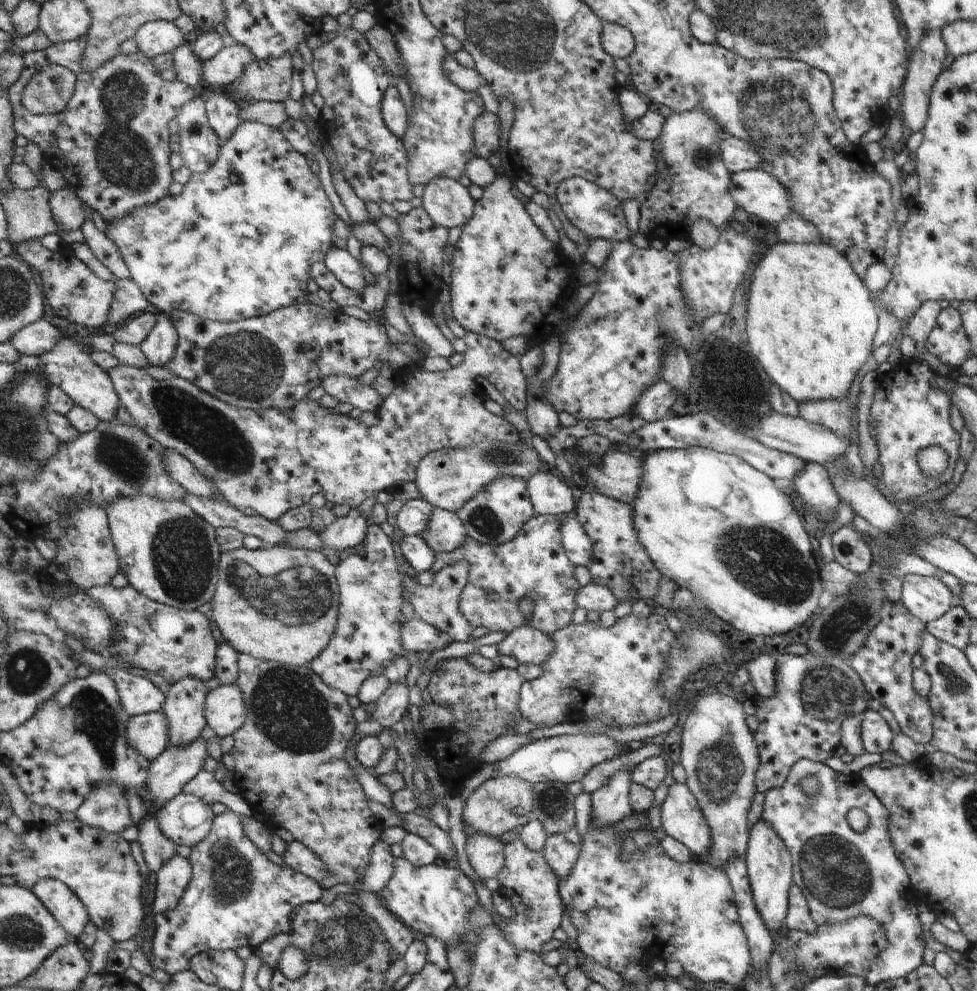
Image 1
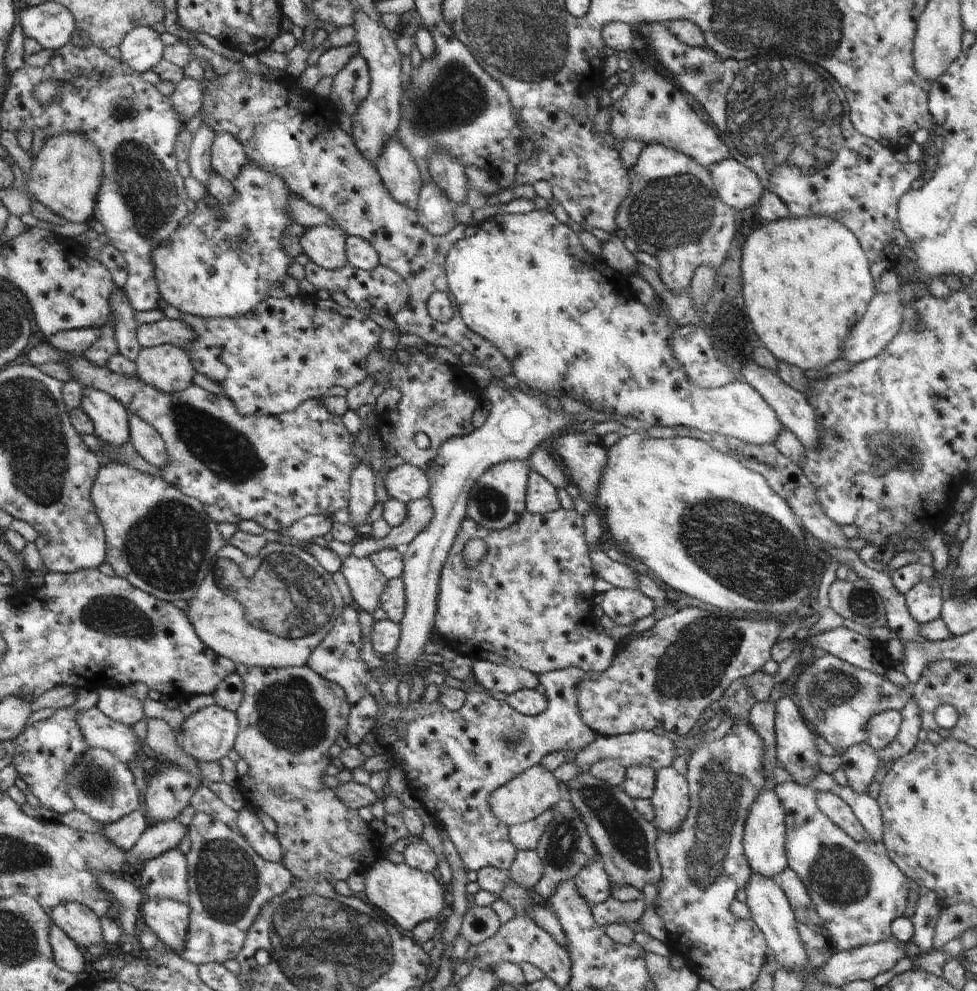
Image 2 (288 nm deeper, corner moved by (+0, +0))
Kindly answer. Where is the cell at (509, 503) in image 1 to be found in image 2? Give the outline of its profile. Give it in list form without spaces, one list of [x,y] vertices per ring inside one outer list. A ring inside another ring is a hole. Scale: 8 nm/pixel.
[[[501,462],[483,474],[473,490],[473,498],[469,502],[469,520],[489,528],[489,530],[507,530],[515,526],[527,512],[527,498],[529,498],[529,482],[531,482],[531,464],[525,462]]]

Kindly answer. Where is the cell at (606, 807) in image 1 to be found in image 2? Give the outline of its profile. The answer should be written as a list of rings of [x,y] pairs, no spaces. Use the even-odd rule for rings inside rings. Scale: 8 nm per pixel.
[[[595,852],[595,856],[581,868],[581,872],[573,878],[579,894],[583,900],[587,900],[589,906],[603,904],[611,896],[609,876],[605,874],[605,868],[601,864],[601,856]]]

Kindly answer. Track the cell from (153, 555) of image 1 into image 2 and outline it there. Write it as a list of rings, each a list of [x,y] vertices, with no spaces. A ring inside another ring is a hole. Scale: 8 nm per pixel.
[[[111,462],[103,466],[93,488],[93,500],[97,504],[97,514],[107,530],[107,562],[113,566],[117,578],[127,578],[133,586],[163,602],[191,602],[199,594],[205,580],[213,578],[213,570],[219,558],[217,554],[229,546],[229,540],[219,534],[219,526],[203,502],[187,496],[167,480],[145,474],[127,464]]]

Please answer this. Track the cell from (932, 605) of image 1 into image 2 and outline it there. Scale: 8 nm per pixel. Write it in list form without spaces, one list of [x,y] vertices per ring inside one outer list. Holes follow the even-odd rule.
[[[929,578],[927,582],[917,582],[903,596],[911,618],[919,624],[927,624],[941,618],[945,594],[941,590],[939,578]]]

